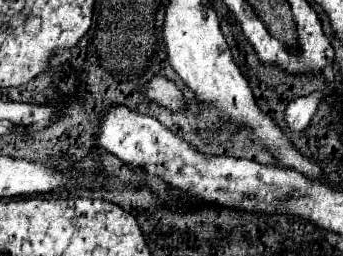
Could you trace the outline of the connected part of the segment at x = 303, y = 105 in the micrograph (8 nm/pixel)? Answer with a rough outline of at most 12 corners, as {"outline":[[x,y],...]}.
{"outline":[[315,95],[287,105],[285,119],[293,131],[307,129],[315,111]]}

